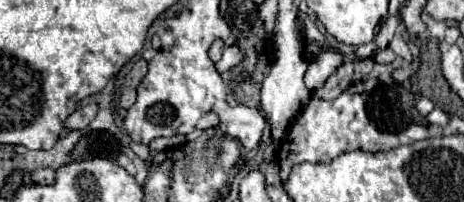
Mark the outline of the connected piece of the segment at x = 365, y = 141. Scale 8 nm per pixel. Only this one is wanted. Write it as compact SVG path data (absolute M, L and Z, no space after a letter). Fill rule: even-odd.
M344 91L332 101L310 99L308 107L302 111L302 115L294 121L292 129L288 131L288 135L282 139L282 143L278 147L276 161L280 165L282 181L286 181L290 169L304 161L330 163L334 157L338 157L346 151L354 151L354 149L372 151L372 153L374 151L390 151L394 147L410 145L410 143L416 143L416 141L428 139L428 137L430 137L428 129L418 123L412 123L404 131L398 133L388 133L376 129L374 125L370 125L370 119L368 119L366 107L364 107L364 99L360 95Z

